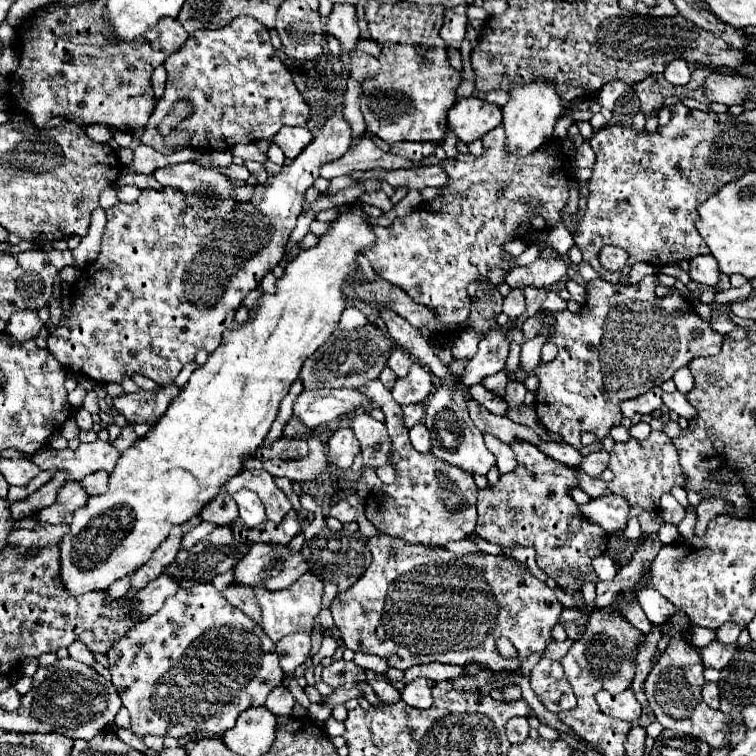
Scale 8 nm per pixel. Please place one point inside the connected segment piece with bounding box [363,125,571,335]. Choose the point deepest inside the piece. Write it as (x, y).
(434, 253)

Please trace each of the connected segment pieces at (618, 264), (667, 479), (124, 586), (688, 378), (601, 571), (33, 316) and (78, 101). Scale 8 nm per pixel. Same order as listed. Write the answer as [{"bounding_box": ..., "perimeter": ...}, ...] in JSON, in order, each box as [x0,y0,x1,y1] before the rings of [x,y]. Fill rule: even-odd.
[{"bounding_box":[599,245,627,271],"perimeter":[[[609,245],[609,247],[603,247],[599,259],[601,259],[601,265],[603,265],[605,269],[609,269],[609,271],[619,271],[619,269],[623,269],[625,263],[627,263],[627,253],[625,253],[623,249],[619,249],[619,247]]]},{"bounding_box":[607,431,685,517],"perimeter":[[[651,431],[651,435],[645,441],[637,441],[631,437],[625,443],[615,443],[611,451],[609,469],[613,471],[613,481],[607,483],[607,489],[627,499],[631,507],[629,517],[639,515],[641,511],[657,511],[657,501],[661,499],[663,493],[669,493],[671,487],[675,485],[677,487],[685,485],[677,449],[673,447],[671,439],[661,431]]]},{"bounding_box":[105,577,129,601],"perimeter":[[[123,577],[123,579],[119,579],[117,583],[113,583],[113,585],[105,591],[105,595],[107,595],[107,599],[115,601],[115,599],[121,599],[121,597],[127,593],[127,589],[129,589],[129,577]]]},{"bounding_box":[673,367,695,393],"perimeter":[[[687,367],[685,369],[679,369],[673,375],[673,381],[677,385],[677,391],[681,391],[681,393],[689,393],[693,389],[693,385],[695,385],[695,379],[693,379],[693,375],[691,375],[691,371]]]},{"bounding_box":[593,553,617,581],"perimeter":[[[607,553],[595,557],[593,559],[593,567],[595,567],[595,573],[599,575],[599,581],[609,581],[617,573],[617,567],[615,567],[615,563],[611,561],[611,557]]]},{"bounding_box":[5,311,41,341],"perimeter":[[[19,311],[9,319],[9,327],[5,329],[5,335],[9,335],[9,341],[27,341],[33,339],[41,329],[37,311]]]},{"bounding_box":[9,3,189,133],"perimeter":[[[79,3],[67,7],[59,5],[47,5],[35,11],[33,19],[25,21],[25,27],[19,27],[19,69],[9,77],[9,103],[15,101],[19,111],[27,111],[29,119],[35,125],[47,123],[51,117],[65,115],[69,121],[83,125],[107,125],[125,133],[135,133],[143,129],[149,121],[149,115],[153,113],[155,99],[151,89],[151,73],[157,65],[165,61],[173,51],[181,47],[181,43],[189,37],[187,31],[183,31],[181,23],[177,19],[161,19],[155,27],[147,31],[147,35],[137,37],[135,41],[113,41],[109,37],[109,25],[107,15],[103,11],[103,3]]]}]

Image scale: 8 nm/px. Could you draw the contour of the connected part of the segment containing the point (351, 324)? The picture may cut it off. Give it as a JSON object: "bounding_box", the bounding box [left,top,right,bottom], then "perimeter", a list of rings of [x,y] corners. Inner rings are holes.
{"bounding_box":[339,307,367,329],"perimeter":[[[347,307],[343,311],[341,321],[339,321],[339,329],[357,329],[363,325],[367,325],[367,317],[357,307]]]}

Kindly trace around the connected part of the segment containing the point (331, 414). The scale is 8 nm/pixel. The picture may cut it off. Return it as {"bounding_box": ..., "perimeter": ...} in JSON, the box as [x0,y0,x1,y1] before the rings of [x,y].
{"bounding_box":[293,389,361,429],"perimeter":[[[315,389],[303,391],[295,405],[293,415],[313,429],[321,423],[329,423],[339,415],[349,415],[361,407],[361,393],[349,389]]]}

